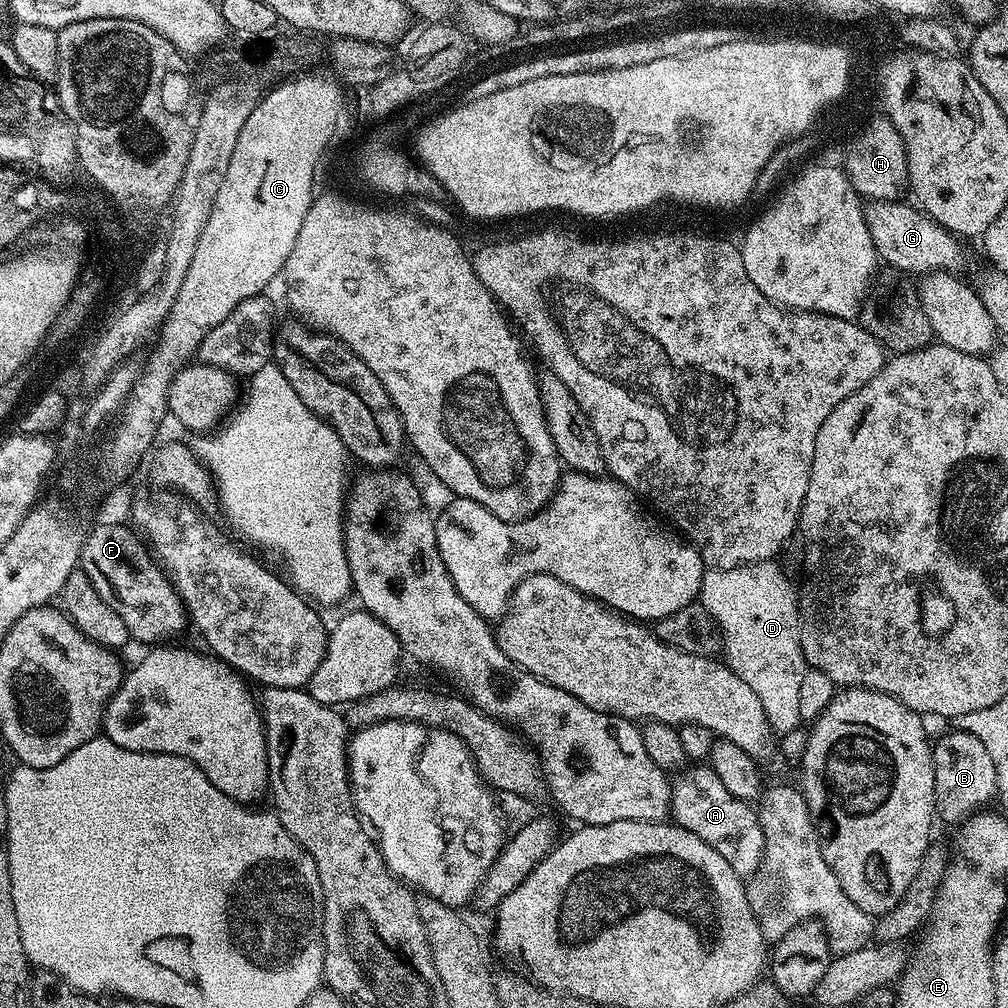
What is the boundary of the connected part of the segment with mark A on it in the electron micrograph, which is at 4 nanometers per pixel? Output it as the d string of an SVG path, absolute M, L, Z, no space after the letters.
M711 766L688 767L677 771L677 776L673 775L670 780L671 819L690 830L690 834L698 834L706 846L714 846L714 850L718 850L718 854L722 854L722 858L726 858L742 878L751 876L764 857L764 839L757 809L745 800L734 798L734 794L722 786L722 778L714 774Z

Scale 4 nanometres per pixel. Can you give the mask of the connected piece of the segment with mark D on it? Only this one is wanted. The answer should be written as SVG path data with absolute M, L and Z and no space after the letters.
M774 560L743 564L730 570L707 569L700 587L700 603L716 623L724 662L758 696L769 727L779 735L799 727L799 684L808 667L801 650L798 594Z

